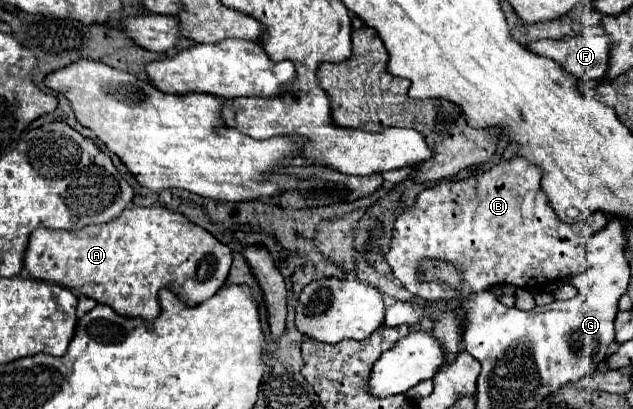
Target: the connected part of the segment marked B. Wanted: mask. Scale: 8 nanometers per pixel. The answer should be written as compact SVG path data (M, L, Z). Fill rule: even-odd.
M515 157L509 161L499 161L495 167L475 177L469 177L463 181L439 183L435 187L421 191L421 195L417 197L417 203L395 221L393 241L387 253L387 261L393 269L393 275L413 295L425 301L439 301L439 299L451 299L455 295L467 297L471 293L485 291L487 287L497 283L509 283L515 287L541 291L549 281L585 273L589 265L585 255L587 243L595 233L605 229L607 217L603 213L593 213L585 221L567 225L559 221L559 217L553 213L553 209L547 203L547 197L541 193L539 183L541 183L541 171L535 169L535 165L529 165L529 161ZM421 259L441 259L441 261L455 263L463 271L463 277L465 277L463 287L459 291L453 291L439 281L419 283L417 273L419 273Z

